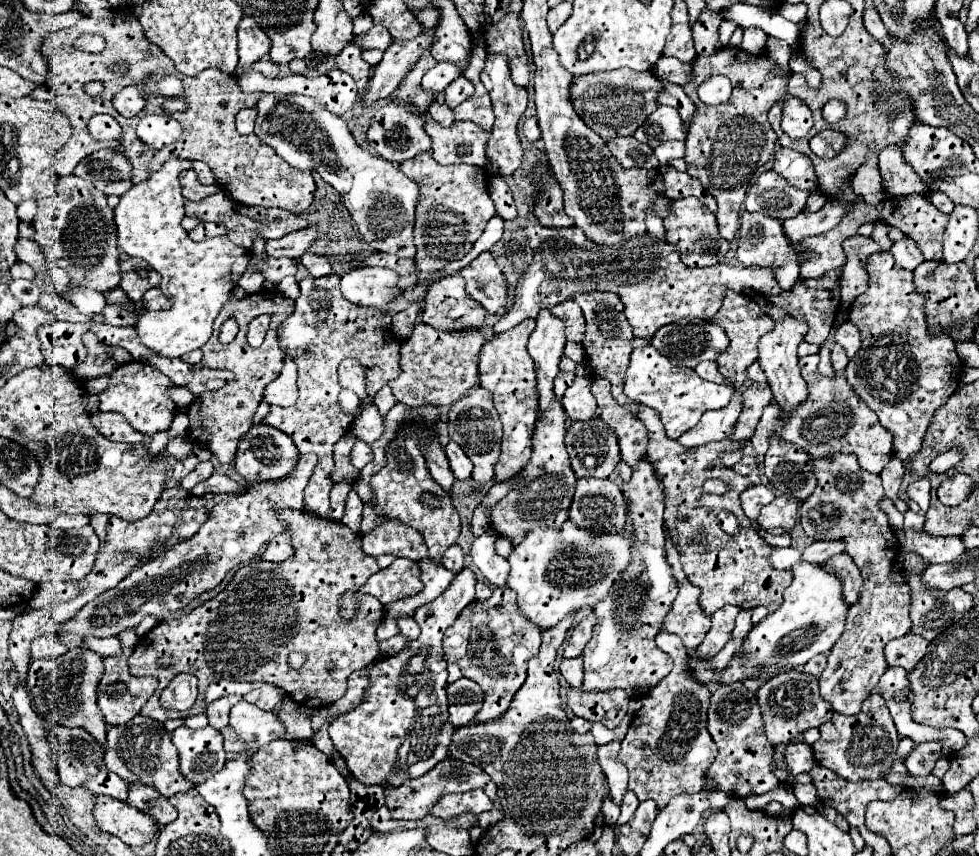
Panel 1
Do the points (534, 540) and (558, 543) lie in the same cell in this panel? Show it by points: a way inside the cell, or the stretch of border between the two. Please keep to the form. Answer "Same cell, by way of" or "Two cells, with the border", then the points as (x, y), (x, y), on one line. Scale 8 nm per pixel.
Same cell, by way of (537, 535)

